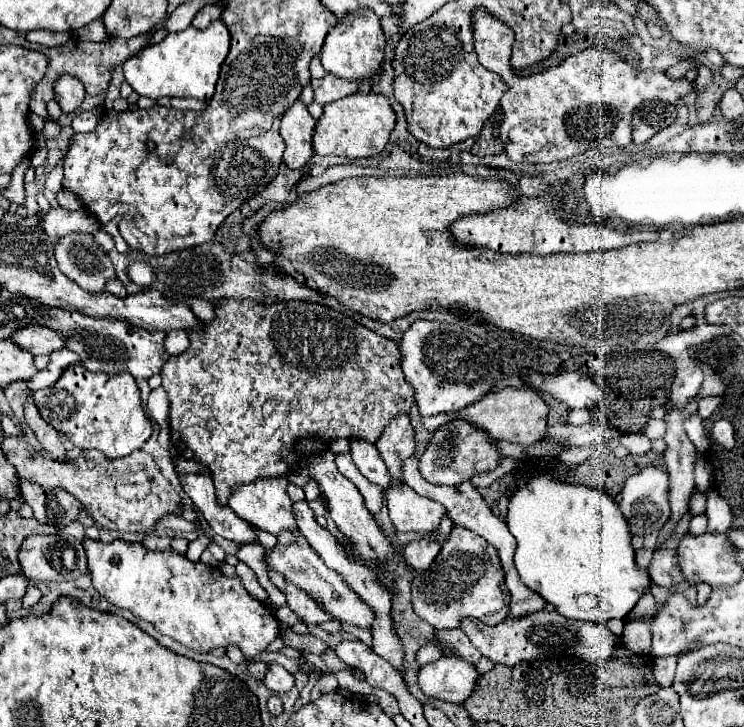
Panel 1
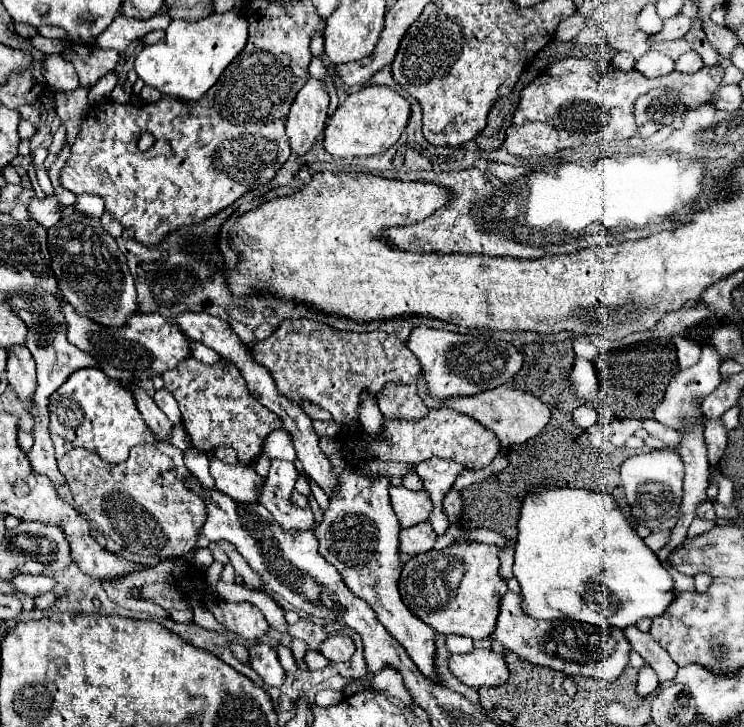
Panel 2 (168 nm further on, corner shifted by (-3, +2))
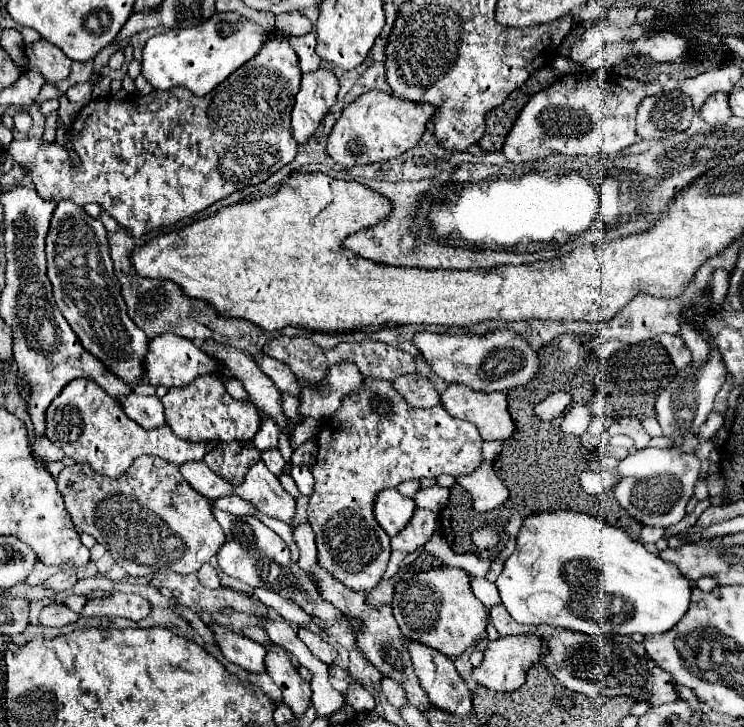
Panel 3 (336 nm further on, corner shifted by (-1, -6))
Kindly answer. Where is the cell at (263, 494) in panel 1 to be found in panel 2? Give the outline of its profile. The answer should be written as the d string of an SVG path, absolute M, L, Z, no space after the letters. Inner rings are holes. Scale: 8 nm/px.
M219 459L209 461L209 473L213 475L217 489L233 497L235 501L257 501L259 485L263 485L263 479L249 467L237 467L237 465L227 465Z

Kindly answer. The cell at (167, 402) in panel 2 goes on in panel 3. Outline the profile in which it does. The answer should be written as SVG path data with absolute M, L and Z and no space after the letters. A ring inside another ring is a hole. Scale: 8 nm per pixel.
M135 391L123 401L125 413L145 429L157 429L165 425L165 409L157 397L143 397Z

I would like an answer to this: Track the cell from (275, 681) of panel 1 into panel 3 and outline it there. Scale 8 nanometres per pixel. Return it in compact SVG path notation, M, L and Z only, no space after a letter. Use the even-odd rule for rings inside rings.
M202 611L200 617L202 621L205 621L213 633L215 633L215 641L221 649L221 653L225 655L227 661L239 665L241 669L253 673L253 675L259 675L259 673L265 673L265 655L267 655L267 649L247 637L239 637L235 633L231 633L229 629L223 629L219 625L213 625L213 619L211 615L208 615L207 611Z

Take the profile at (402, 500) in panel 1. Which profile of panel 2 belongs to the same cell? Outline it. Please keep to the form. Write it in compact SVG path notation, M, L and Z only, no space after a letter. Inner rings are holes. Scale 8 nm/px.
M403 485L389 487L391 507L401 523L401 527L413 527L429 519L431 513L431 499L427 491L409 491Z

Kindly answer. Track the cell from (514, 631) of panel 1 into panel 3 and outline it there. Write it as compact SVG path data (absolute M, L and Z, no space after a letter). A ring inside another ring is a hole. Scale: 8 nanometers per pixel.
M501 603L491 607L491 623L499 631L499 637L539 635L545 645L545 653L541 655L539 663L545 665L545 669L549 669L549 673L553 673L563 687L575 693L583 693L587 697L631 695L639 701L649 699L651 705L661 705L677 699L677 693L671 685L673 681L671 675L659 669L645 653L645 647L641 643L635 643L631 637L613 637L613 635L597 637L549 625L537 625L537 627L519 625L509 617L507 609Z

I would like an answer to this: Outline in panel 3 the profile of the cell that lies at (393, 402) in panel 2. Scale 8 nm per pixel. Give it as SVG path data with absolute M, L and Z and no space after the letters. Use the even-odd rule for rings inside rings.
M403 375L393 381L393 389L401 393L401 397L407 401L407 405L413 405L413 409L429 409L439 405L439 395L435 387L421 375Z

